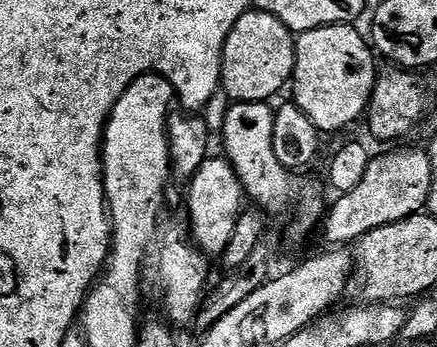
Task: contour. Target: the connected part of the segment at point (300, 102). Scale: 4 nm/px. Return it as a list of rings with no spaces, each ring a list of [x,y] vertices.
[[[352,25],[324,26],[308,30],[296,39],[297,59],[291,79],[292,101],[315,124],[322,135],[329,136],[336,130],[345,130],[352,122],[359,123],[369,107],[376,88],[379,66],[373,63],[374,51],[370,43],[353,30]]]

